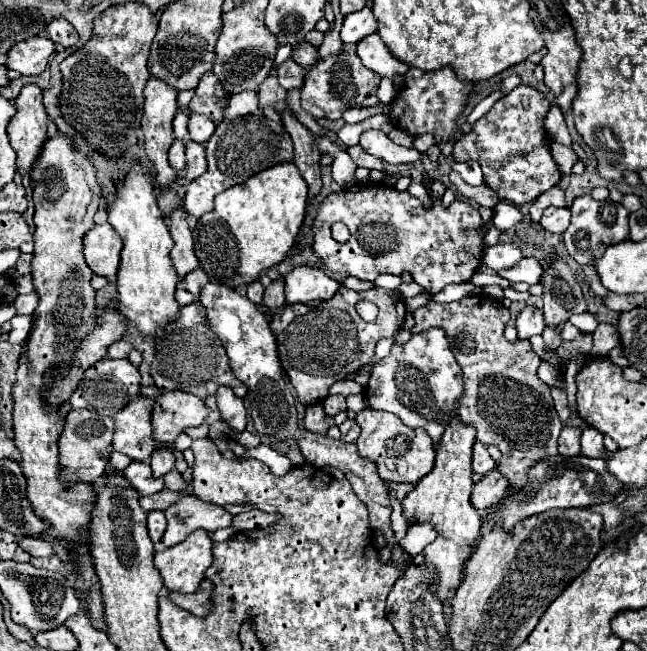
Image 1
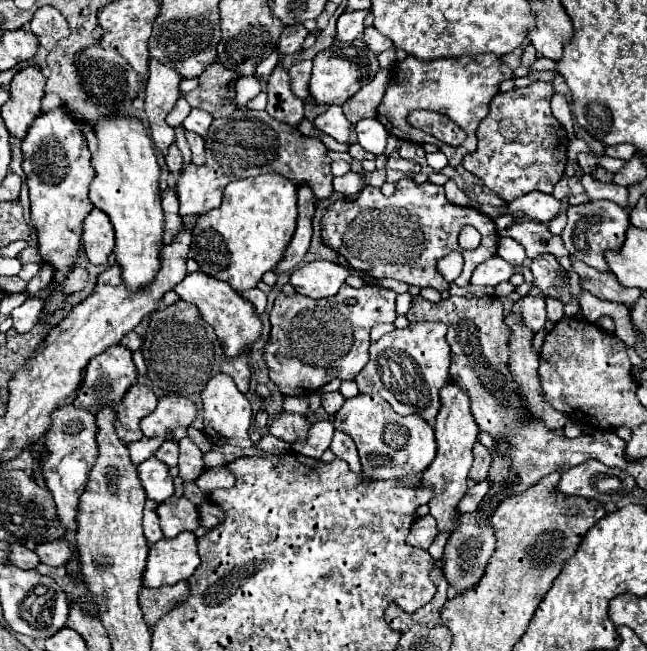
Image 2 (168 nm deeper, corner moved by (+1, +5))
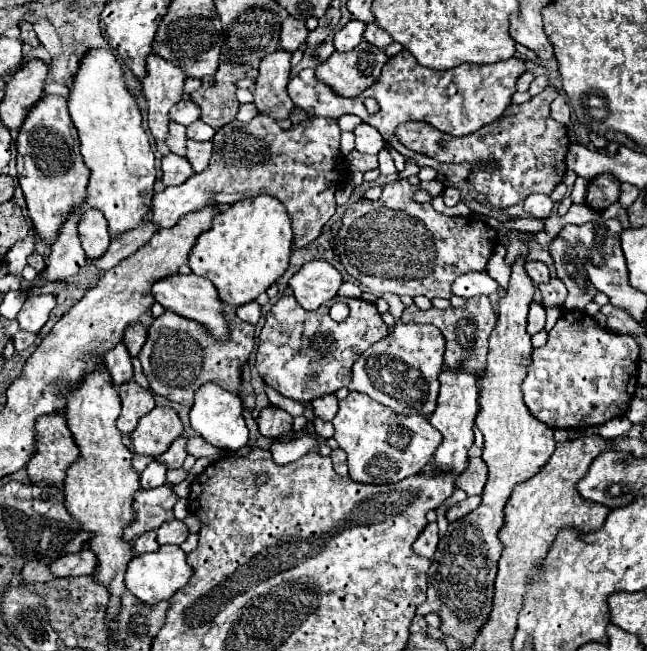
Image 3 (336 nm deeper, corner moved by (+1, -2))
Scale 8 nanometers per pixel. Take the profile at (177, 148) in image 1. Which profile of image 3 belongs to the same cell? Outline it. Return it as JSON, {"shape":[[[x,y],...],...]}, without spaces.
{"shape":[[[168,154],[162,158],[162,172],[164,172],[162,174],[164,186],[178,186],[194,174],[190,162],[182,156],[176,156],[176,154]]]}

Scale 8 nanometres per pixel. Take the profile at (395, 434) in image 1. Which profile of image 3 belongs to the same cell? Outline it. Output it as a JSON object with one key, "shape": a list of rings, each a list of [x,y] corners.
{"shape":[[[350,392],[340,400],[334,424],[334,440],[348,454],[350,478],[364,484],[394,484],[420,474],[442,442],[440,432],[424,416],[400,416],[372,398]]]}

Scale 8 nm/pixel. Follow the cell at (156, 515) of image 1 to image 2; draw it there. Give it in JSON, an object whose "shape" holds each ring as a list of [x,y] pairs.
{"shape":[[[148,509],[144,511],[144,537],[150,545],[164,539],[164,533],[160,529],[160,521],[158,521],[156,511],[148,511]]]}

